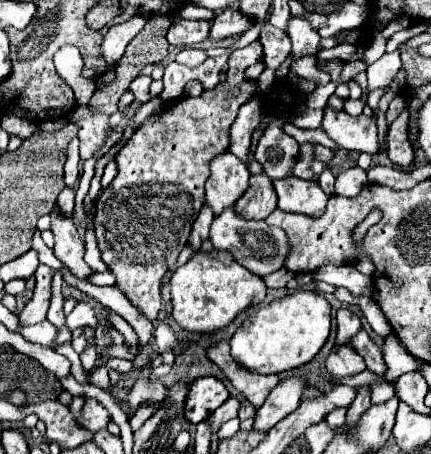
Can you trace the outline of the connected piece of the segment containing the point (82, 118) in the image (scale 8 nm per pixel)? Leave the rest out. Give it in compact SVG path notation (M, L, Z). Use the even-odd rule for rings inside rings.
M75 105L67 115L69 121L75 121L79 127L79 141L81 141L81 159L93 157L97 147L103 143L105 135L111 131L107 127L109 117L103 113L91 113L81 105Z

